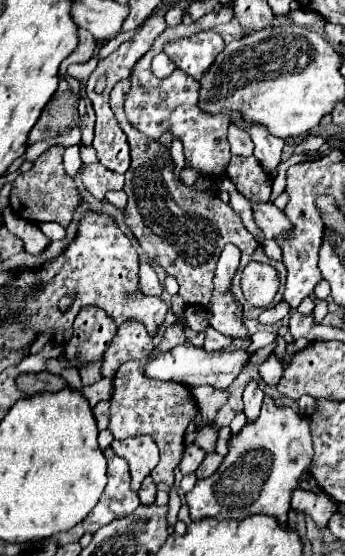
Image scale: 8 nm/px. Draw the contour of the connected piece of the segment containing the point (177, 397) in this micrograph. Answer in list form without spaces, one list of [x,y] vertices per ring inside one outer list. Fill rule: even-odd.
[[[130,360],[126,364],[122,364],[114,376],[114,394],[112,394],[112,416],[110,416],[110,432],[114,434],[116,440],[122,440],[122,438],[130,438],[130,436],[140,436],[140,434],[148,434],[154,438],[154,442],[158,444],[160,448],[160,462],[158,466],[152,470],[152,478],[154,482],[164,482],[170,486],[170,510],[168,510],[168,524],[170,526],[176,526],[178,522],[178,510],[180,510],[180,498],[178,498],[178,492],[174,490],[172,482],[174,482],[174,468],[180,464],[180,458],[182,458],[182,452],[184,452],[184,432],[186,432],[186,426],[190,422],[200,422],[200,412],[196,408],[196,402],[190,394],[190,390],[178,382],[162,382],[162,380],[150,380],[144,376],[142,368],[144,368],[146,360]]]

